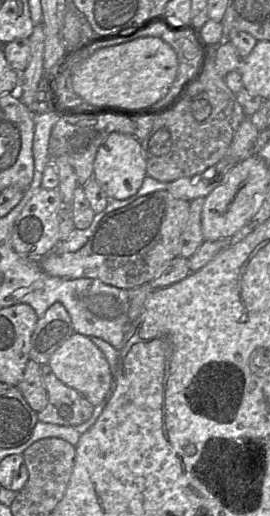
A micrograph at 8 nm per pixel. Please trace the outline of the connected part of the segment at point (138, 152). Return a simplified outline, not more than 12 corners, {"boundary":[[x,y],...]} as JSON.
{"boundary":[[110,133],[93,177],[108,199],[133,196],[146,175],[141,142]]}

